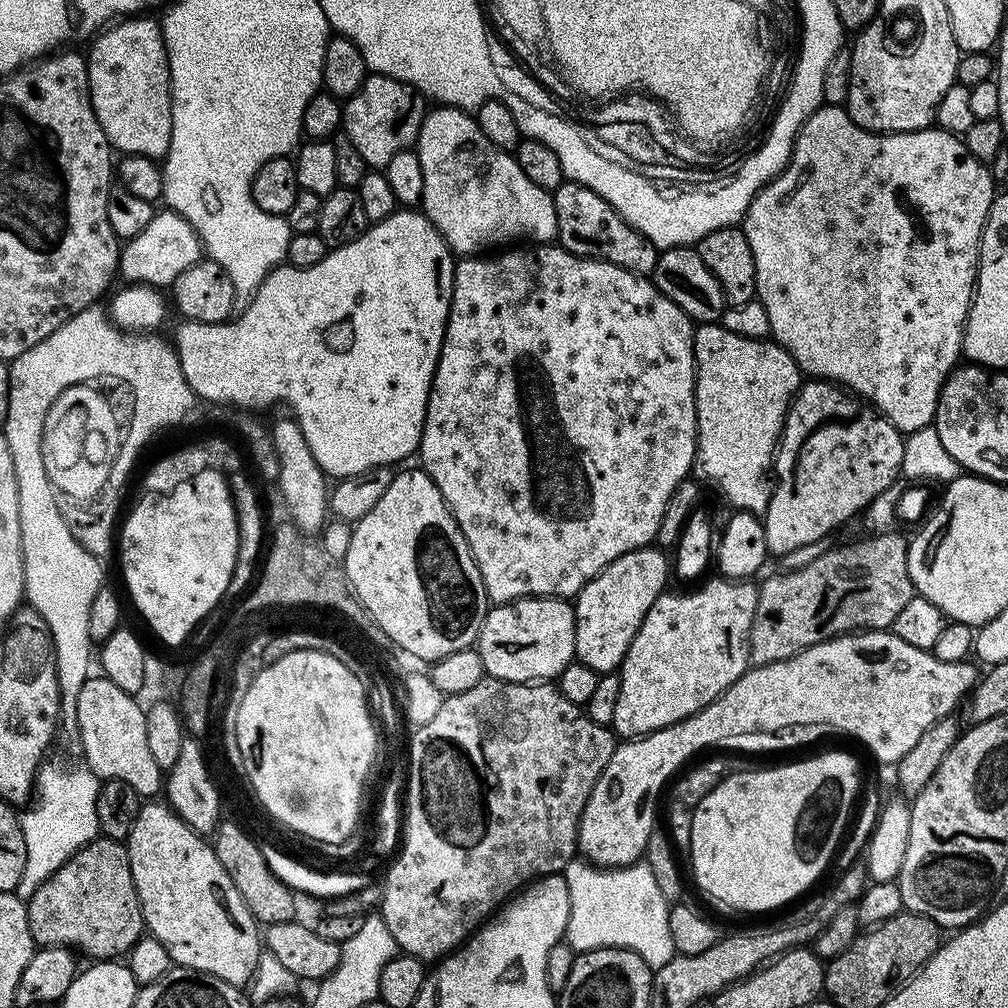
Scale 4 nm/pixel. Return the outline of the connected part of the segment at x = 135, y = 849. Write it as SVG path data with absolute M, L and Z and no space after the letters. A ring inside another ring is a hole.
M156 802L145 803L136 813L136 821L126 837L128 865L132 868L147 931L166 946L173 965L193 968L237 986L247 985L256 973L262 953L262 936L257 921L242 894L238 894L230 874L226 874L222 862L218 862L215 847L209 841L207 844L204 841L207 839L176 815L167 803L152 803Z

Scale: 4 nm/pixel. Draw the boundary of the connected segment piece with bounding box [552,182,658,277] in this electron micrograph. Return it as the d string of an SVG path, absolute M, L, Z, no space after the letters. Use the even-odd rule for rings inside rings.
M565 182L552 193L559 247L576 256L605 260L640 276L651 277L658 249L634 226L630 226L612 209L610 202L581 184Z

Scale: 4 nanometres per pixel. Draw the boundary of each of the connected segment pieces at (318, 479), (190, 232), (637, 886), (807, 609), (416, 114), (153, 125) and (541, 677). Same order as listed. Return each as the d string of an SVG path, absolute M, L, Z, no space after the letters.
M285 414L274 424L271 423L270 431L276 454L279 456L279 474L276 486L280 488L286 504L291 518L289 521L296 530L308 536L313 535L324 526L328 518L328 482L325 473L317 466L317 460L313 457L313 452L295 417Z
M171 210L157 211L152 217L150 226L142 230L134 239L127 241L120 249L121 277L125 276L132 286L151 286L157 290L167 289L182 274L182 270L190 270L190 266L200 263L202 245L198 234L176 212Z
M574 858L564 867L562 879L569 894L566 940L577 953L589 952L595 948L629 948L631 952L637 952L654 970L666 966L666 962L670 962L677 955L674 938L670 938L670 904L664 899L662 890L658 888L658 882L646 862L629 864L627 868L601 870L583 859Z
M896 530L878 532L867 537L869 540L860 540L857 544L844 544L841 548L832 548L829 552L824 552L821 556L813 558L809 564L804 564L801 568L796 568L793 572L780 572L777 576L769 578L765 584L759 585L758 606L756 607L756 621L752 624L752 635L750 637L750 660L753 665L773 664L779 660L788 660L791 656L796 656L800 652L805 652L810 646L821 644L823 640L832 640L836 636L843 636L859 632L861 630L888 630L891 629L894 618L898 618L899 612L905 608L906 602L914 594L910 570L908 569L908 545L907 539L896 533Z
M369 74L360 89L342 104L342 132L350 138L354 150L362 154L365 165L382 170L394 154L407 152L420 137L420 127L426 115L425 97L410 84L389 76Z
M144 14L124 18L105 27L91 41L92 49L86 52L88 62L88 93L92 109L106 134L108 143L117 153L146 156L159 161L167 156L172 141L172 75L168 69L168 51L164 45L164 29Z
M529 596L489 607L480 627L478 651L485 673L511 684L552 682L576 655L576 609L567 599Z

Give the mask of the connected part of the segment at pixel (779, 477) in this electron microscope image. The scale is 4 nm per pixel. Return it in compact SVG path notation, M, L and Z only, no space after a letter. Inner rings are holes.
M819 378L801 383L780 432L772 501L762 514L769 553L773 557L788 556L799 548L808 548L823 536L830 535L835 528L842 527L855 512L856 515L863 513L878 494L897 483L903 466L904 441L902 433L885 416L841 385Z

